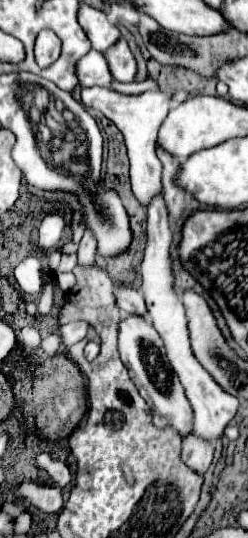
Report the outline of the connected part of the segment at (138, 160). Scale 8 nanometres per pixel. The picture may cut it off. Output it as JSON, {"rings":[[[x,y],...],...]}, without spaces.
{"rings":[[[82,88],[82,104],[86,108],[100,110],[108,120],[112,120],[118,130],[124,134],[128,156],[130,156],[130,182],[132,182],[132,192],[138,198],[142,206],[148,206],[152,198],[156,198],[162,192],[162,164],[156,156],[156,136],[158,128],[168,116],[170,110],[170,94],[162,90],[152,90],[136,96],[126,96],[110,88]]]}

